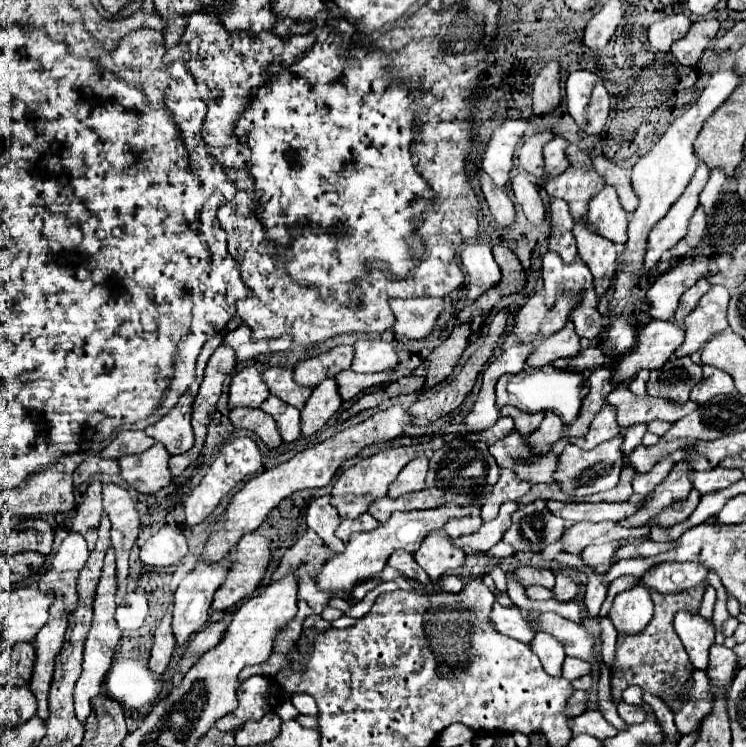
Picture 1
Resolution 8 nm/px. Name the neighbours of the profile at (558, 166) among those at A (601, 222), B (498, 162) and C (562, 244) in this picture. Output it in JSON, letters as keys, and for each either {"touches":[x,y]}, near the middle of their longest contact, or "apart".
{"A":"apart","B":"apart","C":"apart"}

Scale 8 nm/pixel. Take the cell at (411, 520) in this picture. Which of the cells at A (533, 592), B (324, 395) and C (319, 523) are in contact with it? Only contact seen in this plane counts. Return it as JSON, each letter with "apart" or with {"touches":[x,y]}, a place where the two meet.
{"A":"apart","B":"apart","C":{"touches":[341,552]}}

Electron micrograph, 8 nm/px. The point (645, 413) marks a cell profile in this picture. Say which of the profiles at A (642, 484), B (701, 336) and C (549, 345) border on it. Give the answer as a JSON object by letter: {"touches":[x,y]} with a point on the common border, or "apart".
{"A":"apart","B":"apart","C":"apart"}

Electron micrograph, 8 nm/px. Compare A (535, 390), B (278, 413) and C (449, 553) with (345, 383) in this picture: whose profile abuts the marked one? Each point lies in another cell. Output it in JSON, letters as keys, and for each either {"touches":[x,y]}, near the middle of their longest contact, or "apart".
{"A":"apart","B":"apart","C":"apart"}

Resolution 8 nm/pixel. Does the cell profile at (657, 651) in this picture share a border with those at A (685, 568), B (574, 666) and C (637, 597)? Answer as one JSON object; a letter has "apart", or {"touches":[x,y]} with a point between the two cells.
{"A":{"touches":[676,591]},"B":"apart","C":{"touches":[649,620]}}

